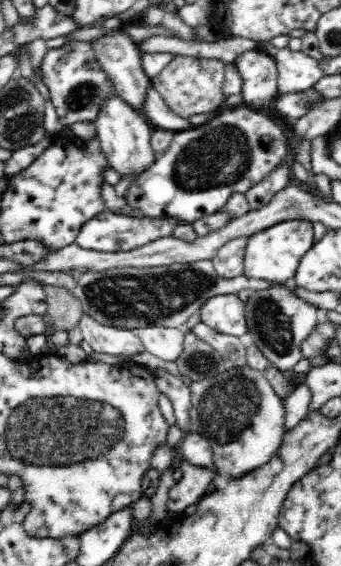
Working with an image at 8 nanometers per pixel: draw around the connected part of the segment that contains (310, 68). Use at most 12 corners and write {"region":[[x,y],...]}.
{"region":[[288,47],[274,56],[278,93],[314,87],[324,77],[311,57]]}

